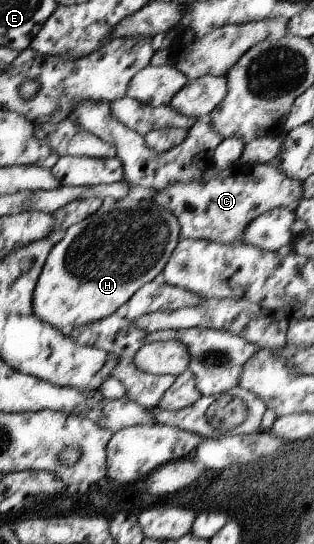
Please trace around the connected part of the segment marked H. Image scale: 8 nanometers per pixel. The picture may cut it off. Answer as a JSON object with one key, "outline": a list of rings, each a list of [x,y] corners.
{"outline":[[[127,197],[118,201],[104,198],[92,215],[68,227],[64,237],[50,248],[33,289],[34,315],[56,327],[63,336],[68,336],[75,327],[121,311],[122,305],[135,291],[160,275],[179,238],[176,217],[154,201],[134,201]]]}

